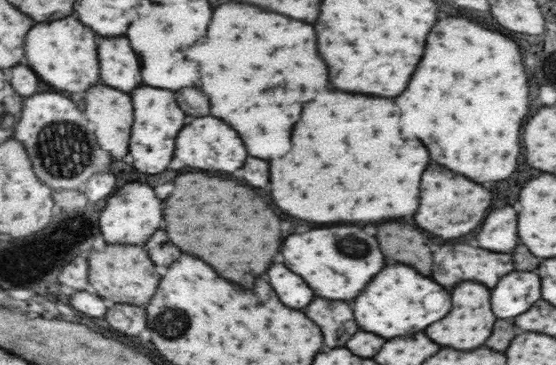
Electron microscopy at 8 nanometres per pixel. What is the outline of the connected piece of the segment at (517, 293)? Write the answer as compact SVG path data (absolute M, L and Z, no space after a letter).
M508 273L508 277L504 277L496 289L492 289L492 313L496 313L500 319L516 317L534 305L536 299L540 299L540 283L534 273Z

